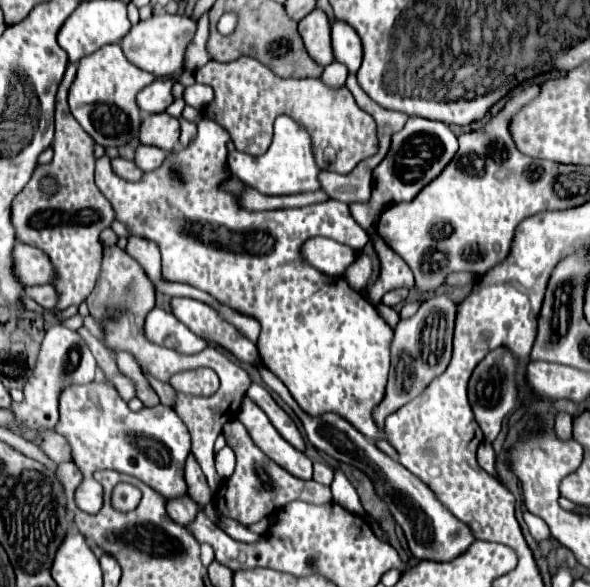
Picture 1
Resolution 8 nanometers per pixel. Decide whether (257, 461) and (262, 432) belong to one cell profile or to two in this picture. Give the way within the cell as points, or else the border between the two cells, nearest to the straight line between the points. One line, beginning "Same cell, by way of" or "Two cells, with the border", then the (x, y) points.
Two cells, with the border (237, 420), (244, 424), (254, 443), (274, 463), (283, 467), (288, 473), (298, 477), (298, 479), (313, 479)

